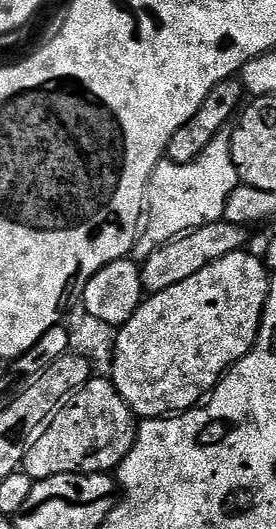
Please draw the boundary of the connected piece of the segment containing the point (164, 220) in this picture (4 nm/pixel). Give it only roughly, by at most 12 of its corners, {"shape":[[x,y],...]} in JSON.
{"shape":[[232,133],[160,160],[131,259],[224,219],[241,183]]}

